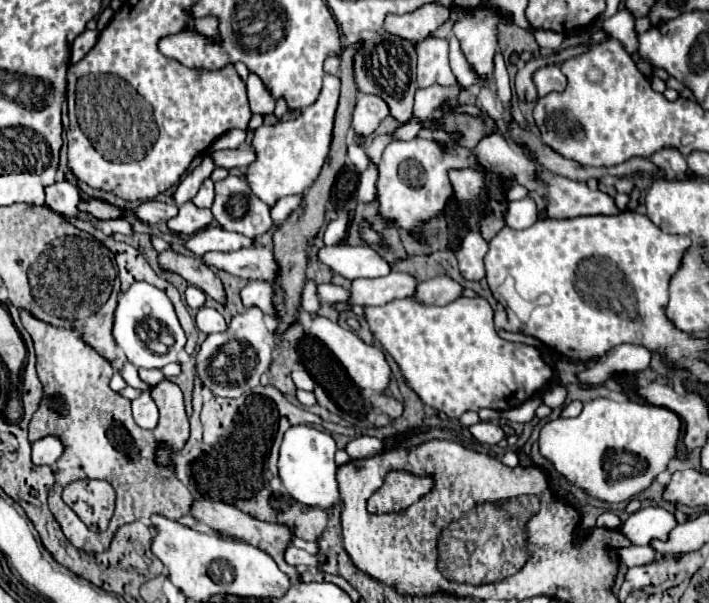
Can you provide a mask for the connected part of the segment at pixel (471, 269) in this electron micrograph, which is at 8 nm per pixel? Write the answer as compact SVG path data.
M479 231L467 233L456 252L458 267L465 279L479 281L485 277L485 269L483 269L485 253L487 253L487 241L483 241Z

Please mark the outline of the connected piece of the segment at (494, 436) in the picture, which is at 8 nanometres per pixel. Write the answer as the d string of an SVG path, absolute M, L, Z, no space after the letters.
M479 421L479 423L471 425L469 431L471 431L471 435L477 441L487 443L487 445L495 445L495 443L499 443L505 437L503 429L499 425L495 425L495 423L483 423L483 421Z

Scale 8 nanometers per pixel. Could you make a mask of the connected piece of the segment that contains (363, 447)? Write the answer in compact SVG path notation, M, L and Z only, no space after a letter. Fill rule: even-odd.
M357 437L347 443L345 451L353 461L355 459L369 459L369 457L379 455L383 451L383 441L375 439L375 437Z

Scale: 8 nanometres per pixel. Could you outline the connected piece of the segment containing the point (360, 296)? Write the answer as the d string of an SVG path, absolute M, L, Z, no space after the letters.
M389 273L377 279L353 279L349 287L349 299L343 303L333 303L335 311L349 311L353 305L385 305L393 299L405 299L413 293L417 281L405 273Z

